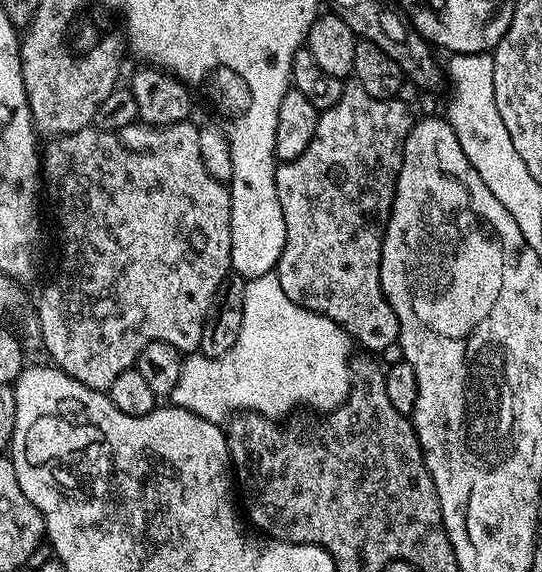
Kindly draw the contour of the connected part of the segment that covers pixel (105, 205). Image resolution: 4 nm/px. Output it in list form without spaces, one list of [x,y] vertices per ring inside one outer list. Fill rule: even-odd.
[[[138,121],[130,127],[124,127],[118,131],[100,131],[96,125],[90,125],[79,129],[75,133],[67,133],[66,135],[58,135],[50,138],[49,143],[43,147],[43,191],[49,194],[49,203],[53,206],[53,211],[57,214],[57,227],[61,230],[61,255],[66,259],[66,263],[62,265],[61,272],[46,285],[41,291],[41,296],[37,299],[37,319],[35,325],[41,331],[39,340],[40,346],[45,346],[45,351],[50,355],[52,362],[61,370],[66,371],[71,377],[75,377],[75,381],[79,381],[83,385],[87,385],[96,391],[108,392],[111,381],[115,381],[115,377],[119,377],[119,373],[130,370],[136,364],[139,353],[143,349],[143,345],[147,345],[153,339],[167,339],[171,345],[175,345],[175,349],[179,349],[183,353],[193,353],[201,346],[201,338],[203,337],[203,325],[205,318],[209,316],[209,309],[213,305],[213,298],[217,296],[219,285],[224,279],[231,274],[229,262],[231,261],[231,201],[229,200],[228,186],[219,181],[215,181],[215,177],[211,177],[211,173],[207,173],[207,169],[203,169],[203,157],[199,157],[199,127],[193,124],[193,121],[183,123],[172,123],[171,125],[163,125],[162,127],[146,127],[144,123]]]

